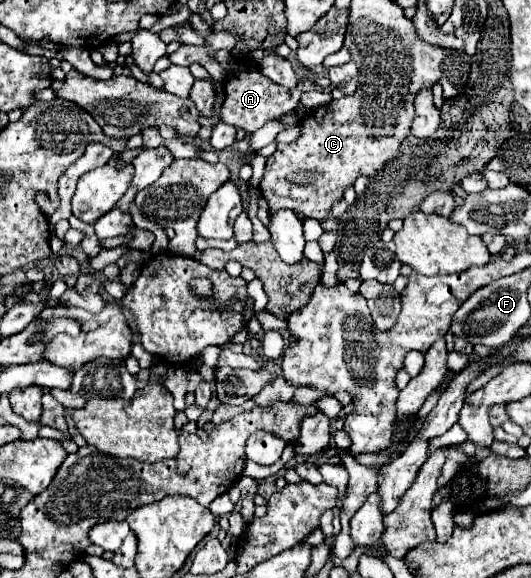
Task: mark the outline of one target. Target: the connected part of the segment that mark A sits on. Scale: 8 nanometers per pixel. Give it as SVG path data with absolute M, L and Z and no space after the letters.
M249 54L235 60L235 66L227 74L223 88L225 88L225 102L221 108L223 122L233 124L237 128L243 128L247 134L259 130L265 122L279 118L287 112L291 112L293 108L297 108L297 102L301 96L299 90L289 90L285 86L279 86L273 80L269 80L265 74L261 74L259 66L251 60Z

